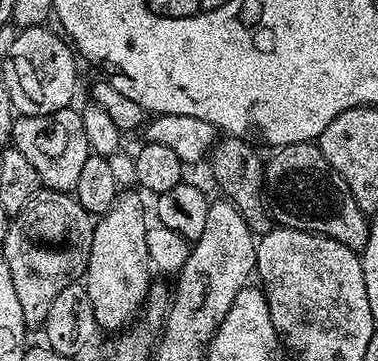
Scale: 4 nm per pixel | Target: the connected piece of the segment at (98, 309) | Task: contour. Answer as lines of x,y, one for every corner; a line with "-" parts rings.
137,191
118,192
115,203
96,218
91,239
91,255
85,268
83,284
102,330
121,331
134,324
137,312
146,304
151,264
145,233
145,205

